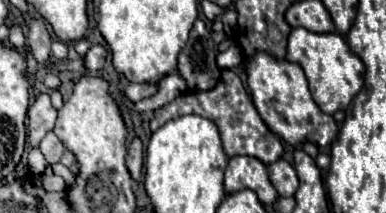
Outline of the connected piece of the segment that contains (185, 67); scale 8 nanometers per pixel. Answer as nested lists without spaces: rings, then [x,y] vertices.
[[[196,20],[190,32],[190,40],[178,56],[178,74],[188,84],[190,92],[212,90],[212,86],[220,82],[216,54],[218,50],[212,42],[212,32],[202,20]]]

